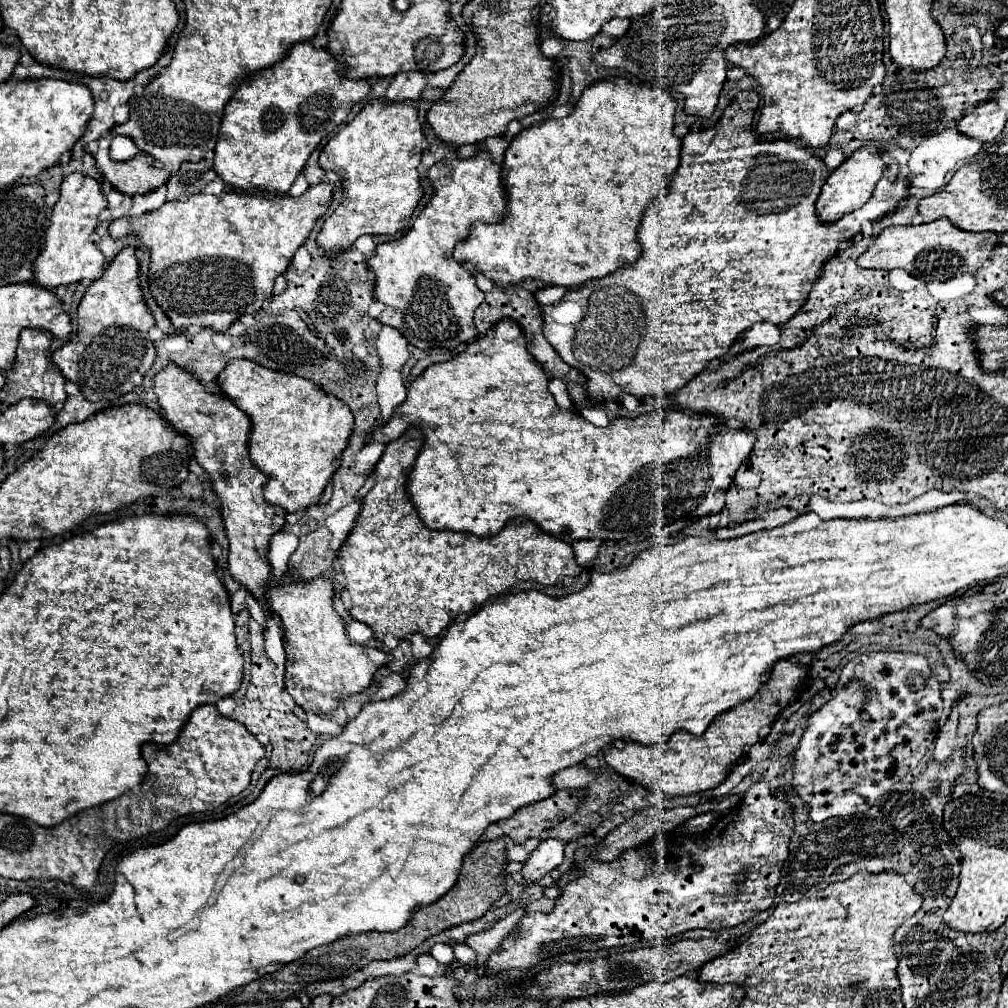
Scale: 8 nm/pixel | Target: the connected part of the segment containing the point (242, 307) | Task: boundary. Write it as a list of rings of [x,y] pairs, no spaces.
[[[332,184],[310,186],[302,196],[252,196],[240,192],[220,192],[218,196],[194,194],[188,202],[166,202],[162,208],[136,218],[120,218],[110,224],[110,236],[138,236],[150,250],[150,290],[158,306],[178,330],[206,326],[218,332],[230,328],[242,314],[254,314],[262,302],[272,296],[276,276],[290,266],[294,252],[306,242],[314,222],[328,212],[332,202]]]

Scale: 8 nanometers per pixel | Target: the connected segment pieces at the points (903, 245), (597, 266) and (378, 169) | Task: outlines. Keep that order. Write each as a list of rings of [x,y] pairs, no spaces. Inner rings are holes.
[[[944,218],[920,226],[888,226],[870,242],[868,250],[858,258],[858,266],[878,268],[878,270],[902,268],[924,282],[948,280],[956,274],[976,272],[982,266],[982,262],[992,254],[996,244],[998,244],[998,234],[964,232],[960,228],[954,228]]]
[[[624,78],[624,84],[616,84],[612,80],[604,80],[604,82],[596,82],[592,86],[588,86],[584,90],[584,94],[580,96],[580,100],[574,106],[574,112],[566,118],[556,118],[556,120],[546,120],[540,126],[530,126],[520,130],[520,134],[510,142],[506,154],[504,154],[504,164],[502,164],[502,184],[506,190],[506,218],[500,224],[474,224],[470,228],[470,236],[468,240],[464,240],[464,244],[460,242],[454,250],[454,258],[462,264],[466,264],[468,268],[476,272],[484,272],[486,276],[490,276],[498,286],[510,286],[510,284],[518,284],[526,278],[534,278],[534,280],[542,280],[546,284],[558,284],[558,286],[566,286],[566,288],[578,288],[582,286],[586,280],[594,280],[594,278],[602,278],[612,274],[614,270],[618,270],[624,264],[632,264],[640,258],[642,248],[636,240],[636,228],[640,224],[640,218],[644,214],[644,208],[656,200],[662,192],[668,190],[668,184],[680,164],[680,146],[682,140],[674,136],[672,128],[674,128],[674,112],[676,112],[676,102],[672,100],[672,96],[662,90],[662,88],[652,88],[652,86],[638,86],[632,84]]]
[[[382,98],[370,100],[356,118],[340,130],[334,138],[328,140],[320,154],[320,166],[324,170],[334,170],[342,176],[342,202],[334,210],[330,218],[324,220],[322,230],[318,234],[318,244],[330,252],[334,246],[348,250],[356,238],[364,234],[396,234],[398,230],[406,228],[414,208],[418,206],[424,190],[418,176],[418,164],[422,154],[430,148],[420,118],[418,118],[418,100],[404,100],[404,102],[386,102]]]

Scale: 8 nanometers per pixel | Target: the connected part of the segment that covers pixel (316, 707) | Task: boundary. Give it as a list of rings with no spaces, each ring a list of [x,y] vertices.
[[[176,364],[164,366],[162,372],[154,376],[152,390],[158,396],[166,420],[190,438],[196,462],[210,474],[212,488],[222,498],[222,516],[230,540],[230,576],[282,622],[286,652],[284,686],[288,694],[298,706],[314,714],[324,716],[336,710],[342,698],[364,692],[374,682],[374,672],[390,660],[390,654],[354,644],[346,636],[344,620],[332,606],[334,582],[330,578],[318,576],[302,582],[294,578],[290,570],[278,580],[272,576],[268,562],[270,538],[286,524],[286,512],[264,500],[262,488],[266,474],[252,464],[248,454],[250,418],[230,398],[208,392],[196,376]]]

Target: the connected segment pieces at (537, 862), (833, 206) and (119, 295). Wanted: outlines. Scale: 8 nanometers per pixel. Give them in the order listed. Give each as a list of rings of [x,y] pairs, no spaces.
[[[548,838],[548,840],[542,840],[540,846],[532,852],[532,856],[526,860],[524,864],[524,878],[534,884],[538,882],[544,874],[548,874],[550,870],[558,868],[564,860],[564,848],[566,848],[566,842],[558,840],[558,838]]]
[[[868,144],[858,148],[850,158],[846,158],[842,162],[842,166],[838,166],[830,178],[826,180],[826,184],[822,186],[822,192],[820,192],[820,198],[816,202],[816,212],[820,216],[822,222],[836,222],[838,218],[842,218],[844,214],[848,212],[854,212],[858,210],[862,204],[866,204],[866,200],[872,196],[874,192],[874,186],[876,182],[882,178],[886,170],[886,162],[882,160],[878,148],[874,144]]]
[[[126,246],[106,268],[104,276],[94,280],[78,306],[78,332],[74,338],[52,354],[56,368],[64,378],[78,384],[80,392],[90,402],[114,400],[126,392],[132,392],[142,384],[144,372],[154,364],[156,350],[148,338],[148,330],[154,326],[138,274],[136,248]]]

